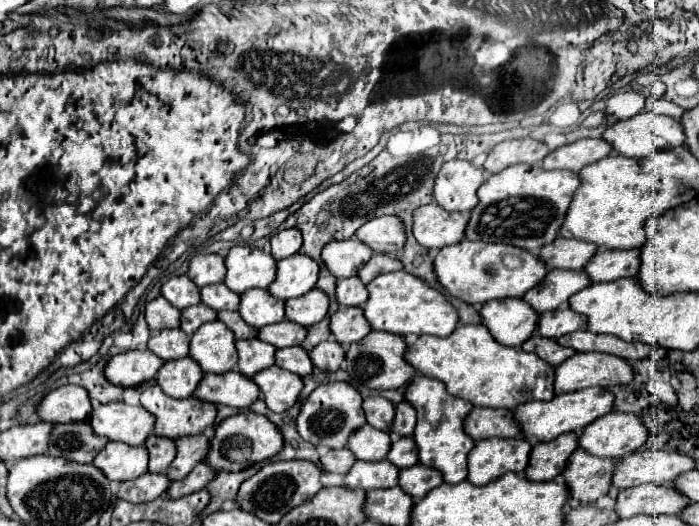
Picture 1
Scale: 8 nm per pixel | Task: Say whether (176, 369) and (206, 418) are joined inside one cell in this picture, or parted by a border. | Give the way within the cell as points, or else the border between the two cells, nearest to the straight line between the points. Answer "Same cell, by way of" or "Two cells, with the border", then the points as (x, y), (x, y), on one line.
Two cells, with the border (154, 383), (158, 385), (158, 387), (161, 387), (161, 390), (167, 396), (171, 396), (171, 398), (174, 399), (190, 398), (193, 395)

